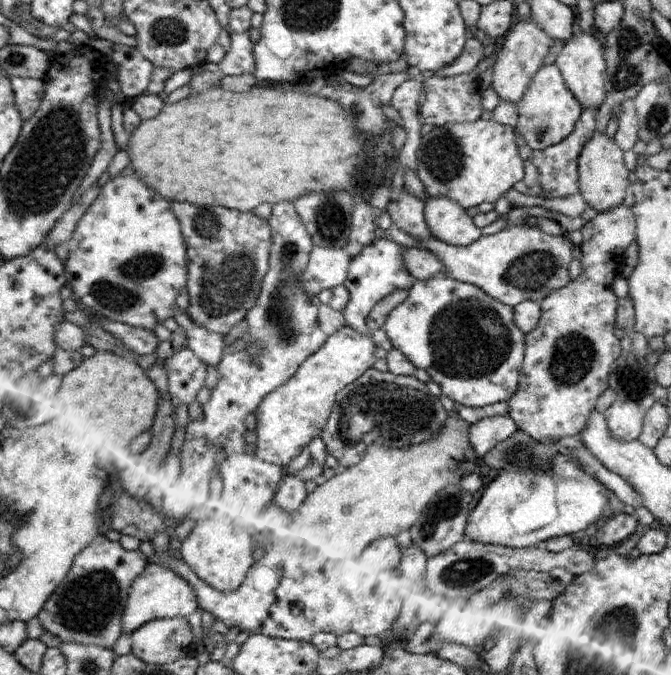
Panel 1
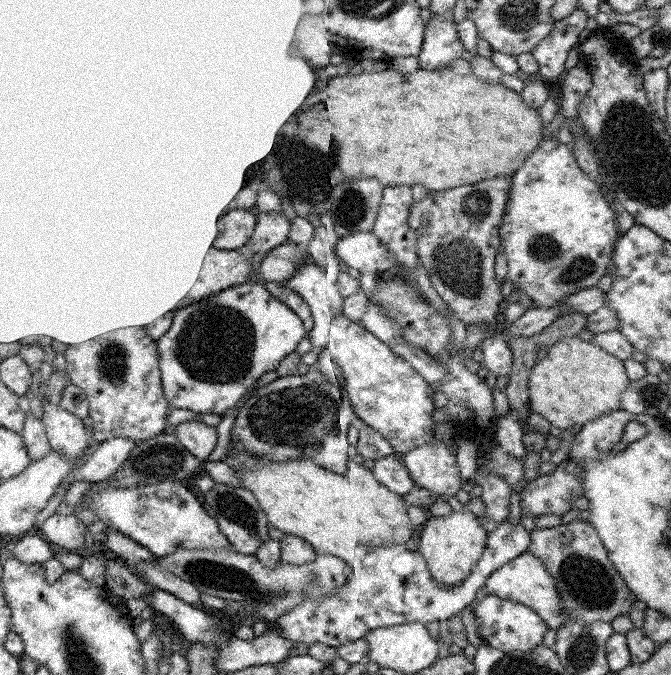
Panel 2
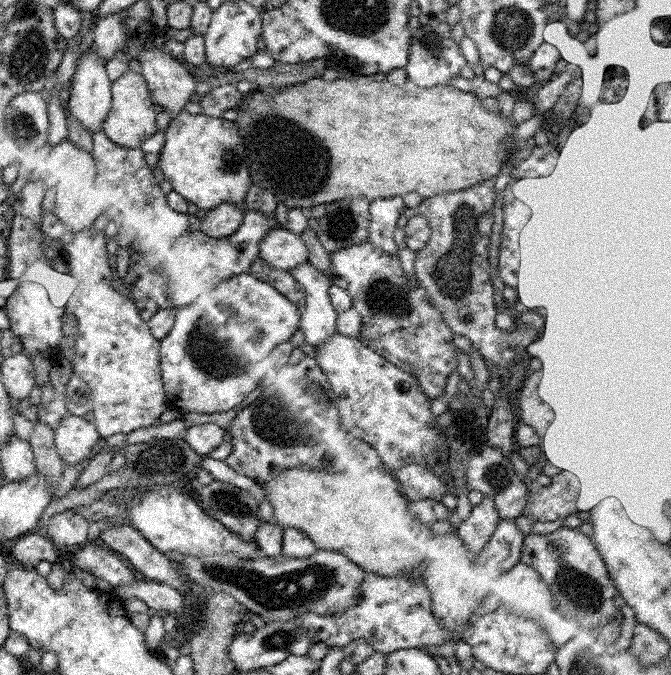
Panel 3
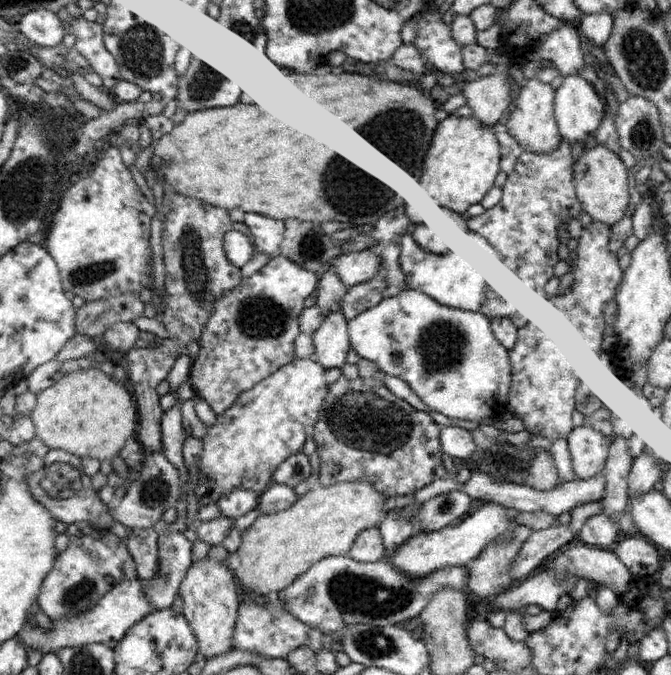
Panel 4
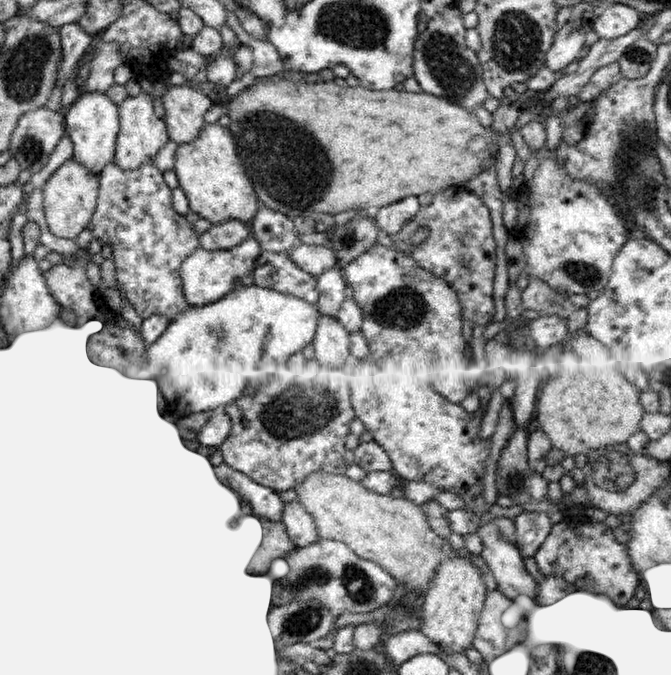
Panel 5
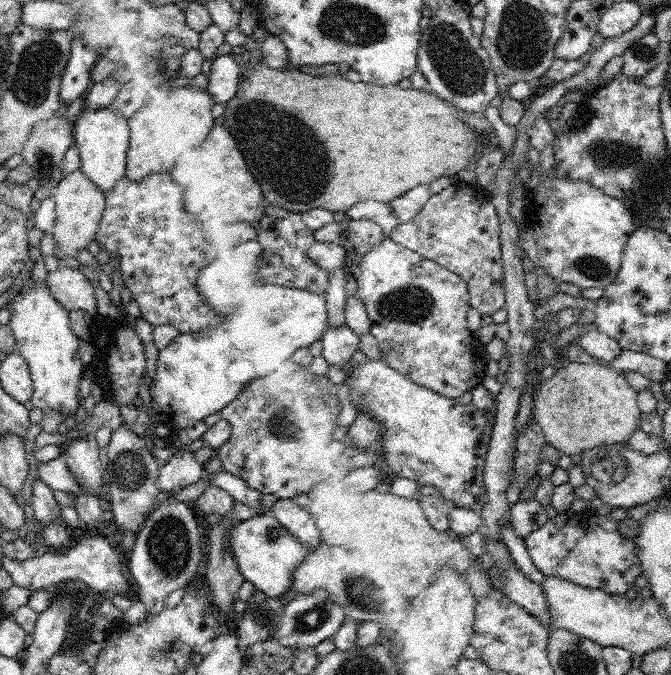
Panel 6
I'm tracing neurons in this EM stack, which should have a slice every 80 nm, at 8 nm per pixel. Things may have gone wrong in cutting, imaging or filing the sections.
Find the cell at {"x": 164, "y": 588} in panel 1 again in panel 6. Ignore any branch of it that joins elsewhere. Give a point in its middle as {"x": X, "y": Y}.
{"x": 622, "y": 627}

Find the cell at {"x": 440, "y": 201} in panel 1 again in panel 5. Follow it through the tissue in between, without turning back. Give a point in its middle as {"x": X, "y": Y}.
{"x": 223, "y": 236}

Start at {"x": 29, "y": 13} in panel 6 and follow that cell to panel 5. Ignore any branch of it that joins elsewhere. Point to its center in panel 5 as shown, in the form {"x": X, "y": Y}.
{"x": 59, "y": 13}

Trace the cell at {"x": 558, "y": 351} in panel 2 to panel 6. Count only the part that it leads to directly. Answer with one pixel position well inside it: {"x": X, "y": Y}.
{"x": 584, "y": 405}

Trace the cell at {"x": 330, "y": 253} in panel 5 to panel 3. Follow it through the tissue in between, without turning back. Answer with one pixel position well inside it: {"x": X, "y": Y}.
{"x": 284, "y": 249}

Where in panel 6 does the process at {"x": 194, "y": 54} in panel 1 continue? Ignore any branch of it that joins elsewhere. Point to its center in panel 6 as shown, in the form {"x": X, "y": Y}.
{"x": 524, "y": 19}

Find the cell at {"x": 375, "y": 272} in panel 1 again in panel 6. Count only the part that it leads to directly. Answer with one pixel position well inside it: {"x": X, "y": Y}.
{"x": 340, "y": 344}

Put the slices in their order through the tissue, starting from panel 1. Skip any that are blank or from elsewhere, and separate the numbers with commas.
1, 2, 3, 4, 5, 6

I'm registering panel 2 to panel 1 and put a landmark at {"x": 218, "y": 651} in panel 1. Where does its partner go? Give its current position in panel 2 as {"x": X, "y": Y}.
{"x": 452, "y": 636}

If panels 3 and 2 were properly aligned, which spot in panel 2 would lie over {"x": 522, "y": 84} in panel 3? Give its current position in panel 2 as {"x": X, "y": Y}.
{"x": 533, "y": 73}

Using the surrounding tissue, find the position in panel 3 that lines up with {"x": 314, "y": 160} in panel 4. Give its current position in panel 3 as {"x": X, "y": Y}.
{"x": 340, "y": 142}

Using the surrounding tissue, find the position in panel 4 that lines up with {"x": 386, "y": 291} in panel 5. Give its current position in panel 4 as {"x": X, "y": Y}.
{"x": 269, "y": 302}

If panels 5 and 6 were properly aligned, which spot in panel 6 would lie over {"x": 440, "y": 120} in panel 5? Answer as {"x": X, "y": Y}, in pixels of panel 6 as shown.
{"x": 443, "y": 115}

